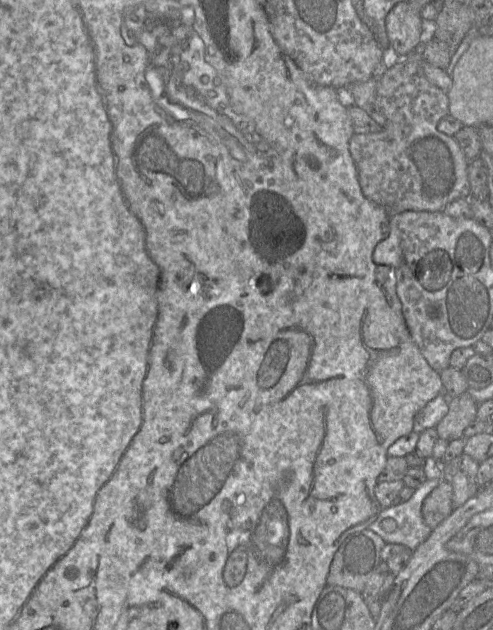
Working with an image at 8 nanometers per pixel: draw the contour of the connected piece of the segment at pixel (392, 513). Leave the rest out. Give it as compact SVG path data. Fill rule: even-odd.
M441 479L425 480L408 501L382 508L377 519L367 529L379 535L386 544L401 544L414 551L432 532L423 519L422 504L440 482ZM386 518L393 518L397 523L396 530L392 533L386 532L381 526Z

